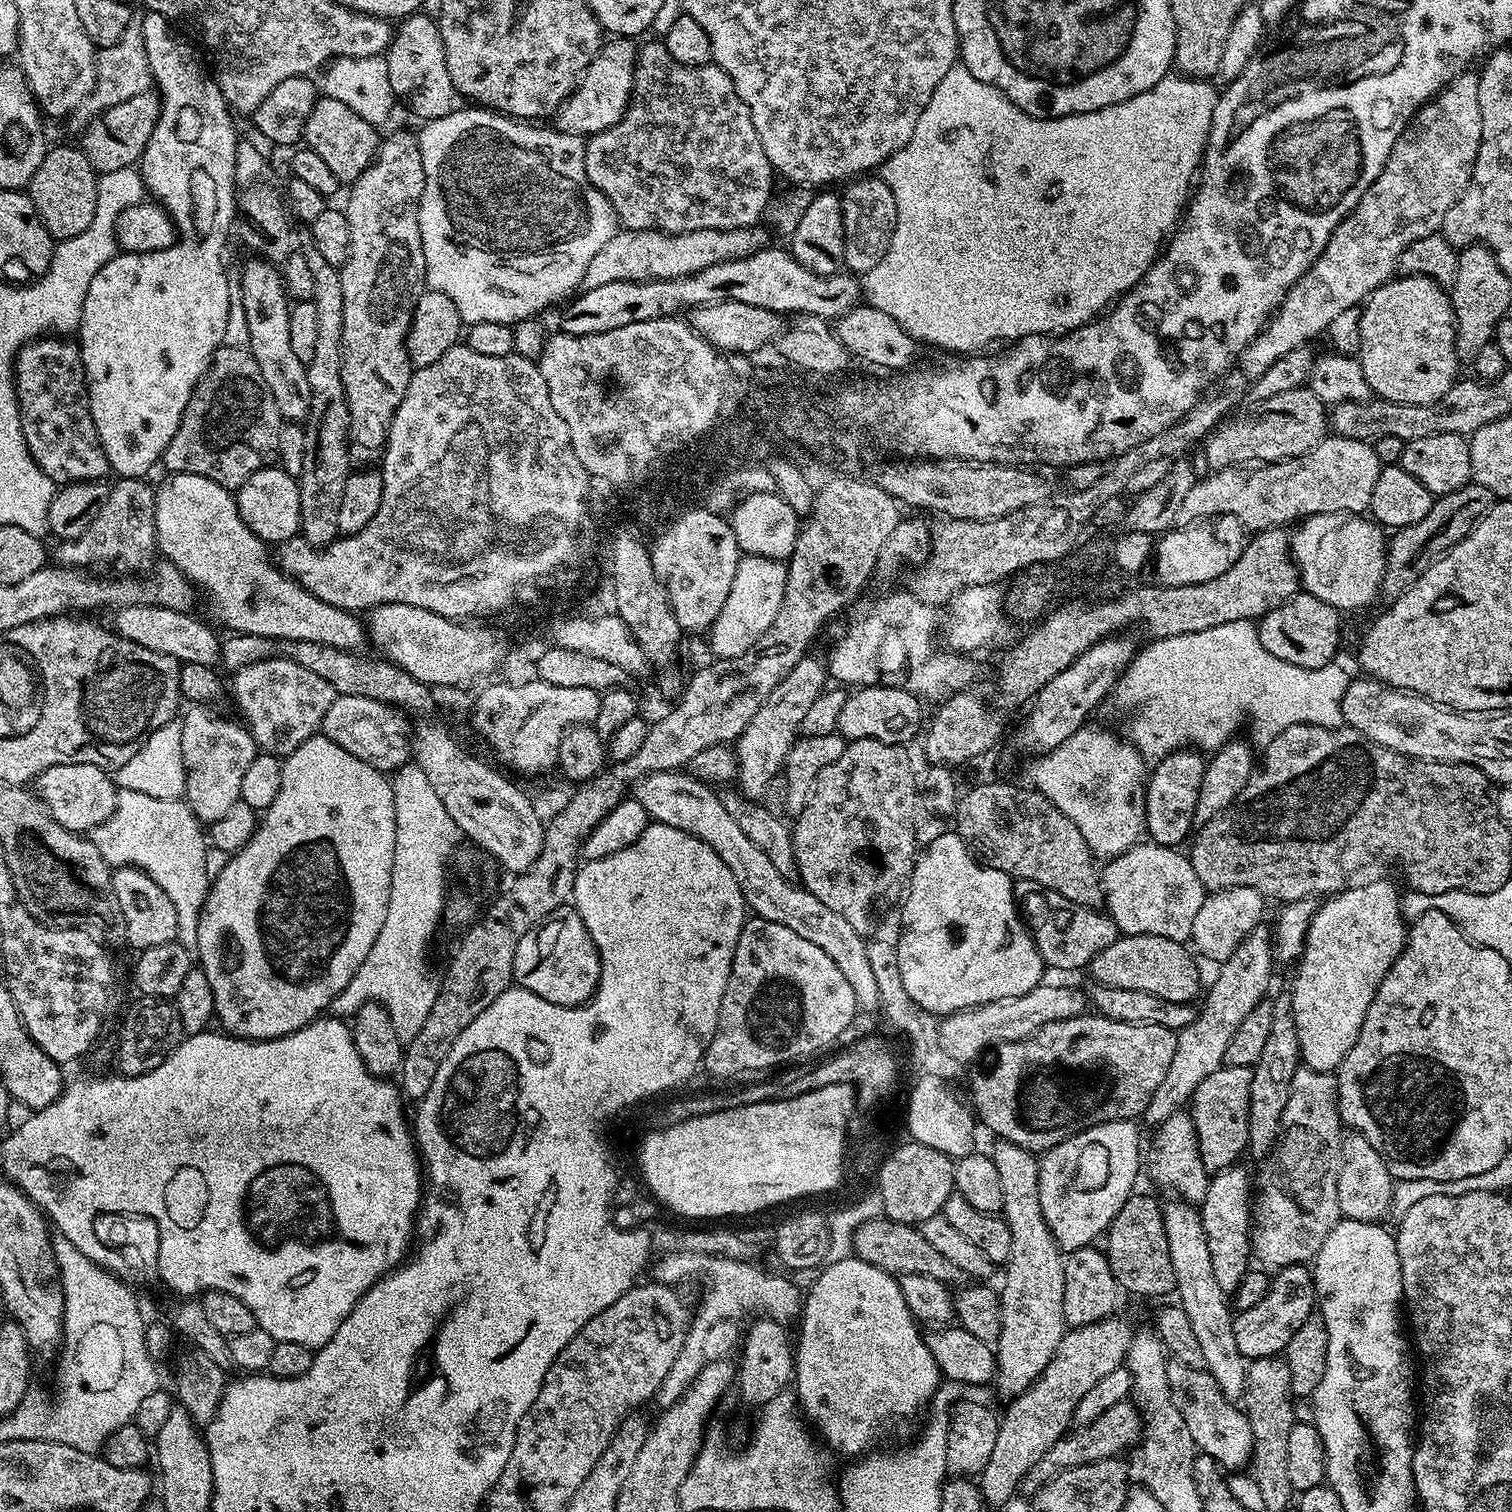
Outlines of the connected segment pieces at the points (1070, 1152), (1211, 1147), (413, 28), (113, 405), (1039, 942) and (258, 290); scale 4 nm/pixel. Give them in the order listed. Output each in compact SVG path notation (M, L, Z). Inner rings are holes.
M1130 1120L1102 1122L1074 1133L1039 1157L1038 1194L1042 1202L1042 1218L1046 1218L1046 1226L1050 1226L1056 1244L1065 1253L1089 1247L1095 1236L1103 1237L1115 1215L1137 1187L1136 1175L1142 1172L1142 1148L1140 1152L1140 1132L1136 1126Z
M1222 1066L1214 1074L1202 1078L1190 1101L1190 1115L1198 1138L1202 1166L1210 1174L1231 1168L1248 1146L1250 1082L1252 1068Z
M424 15L403 17L395 29L392 44L386 53L393 97L397 101L404 100L405 106L420 122L450 114L457 103L455 100L458 100L457 90L450 82L450 70L446 70L446 50L439 23L433 17L431 20Z
M208 240L208 244L184 244L180 248L176 243L166 250L134 254L120 252L98 274L94 274L94 282L90 282L90 290L86 290L86 306L82 306L82 322L78 333L78 343L82 354L82 366L88 379L88 409L94 418L94 426L98 430L98 438L106 450L109 469L120 478L144 478L155 464L161 463L170 438L174 438L174 430L178 430L178 422L186 410L186 402L190 402L190 394L196 389L196 383L204 376L212 355L224 344L226 334L226 314L228 313L228 276L224 273L225 248L216 244L216 240Z
M1032 886L1022 896L1022 916L1032 933L1041 958L1049 969L1061 968L1072 972L1075 968L1087 969L1092 963L1094 954L1102 954L1118 938L1118 929L1112 917L1103 911L1070 902L1062 894L1054 894L1048 888Z
M252 259L256 260L245 266L238 285L248 327L247 347L254 362L258 362L258 370L262 370L262 378L266 378L266 386L270 386L270 394L274 394L281 417L288 422L304 422L312 405L310 378L290 343L290 297L284 289L284 278L281 269L267 259Z

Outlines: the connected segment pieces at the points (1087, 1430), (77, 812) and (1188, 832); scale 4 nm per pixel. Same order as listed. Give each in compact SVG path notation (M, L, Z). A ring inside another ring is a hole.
M1127 1399L1122 1400L1106 1410L1104 1414L1099 1414L1097 1420L1092 1424L1081 1427L1079 1430L1069 1431L1060 1440L1054 1442L1049 1452L1042 1455L1042 1458L1025 1474L1025 1478L1019 1486L1019 1495L1021 1497L1024 1495L1025 1498L1035 1496L1042 1485L1048 1483L1052 1477L1064 1472L1067 1468L1123 1457L1124 1451L1127 1453L1139 1445L1141 1435L1142 1421L1136 1410L1136 1405Z
M55 764L44 769L34 784L50 814L71 832L89 833L114 814L118 785L105 769L98 766Z
M1181 750L1155 761L1156 769L1151 769L1144 790L1144 827L1151 843L1176 848L1193 835L1205 763L1205 757L1196 750Z

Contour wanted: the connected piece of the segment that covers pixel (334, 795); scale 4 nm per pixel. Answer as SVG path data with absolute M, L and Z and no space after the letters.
M323 734L309 737L296 750L285 755L282 763L284 769L278 798L274 798L271 806L259 817L256 833L250 842L231 853L225 859L228 861L225 862L224 869L217 876L215 873L198 918L195 951L198 953L198 967L206 974L210 990L214 990L215 1019L218 1024L220 1020L219 1027L227 1035L238 1036L242 1040L277 1040L302 1030L317 1019L323 1013L320 1011L323 1008L325 1011L332 999L350 982L350 978L354 978L366 954L370 954L370 946L374 946L374 938L378 938L378 930L382 930L382 922L386 922L386 906L390 902L390 874L396 837L391 779L385 773L374 770L374 766L362 762L362 758L346 754L338 742L330 742L330 738Z

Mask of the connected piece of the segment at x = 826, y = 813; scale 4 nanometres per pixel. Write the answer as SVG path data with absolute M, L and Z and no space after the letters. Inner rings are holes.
M854 740L845 743L842 750L842 758L830 766L826 766L816 775L816 784L812 787L812 797L806 802L806 806L800 811L799 816L795 817L792 829L792 845L794 846L794 858L796 859L795 875L802 883L802 887L818 902L830 906L834 914L842 914L850 926L860 933L867 933L867 928L871 926L872 907L876 900L880 900L895 884L903 885L908 877L912 875L912 866L916 863L918 855L918 844L916 848L916 810L918 812L918 776L912 773L912 760L908 757L909 749L902 744L887 744L877 740Z

